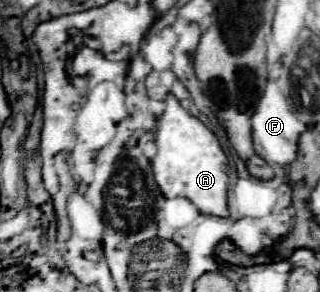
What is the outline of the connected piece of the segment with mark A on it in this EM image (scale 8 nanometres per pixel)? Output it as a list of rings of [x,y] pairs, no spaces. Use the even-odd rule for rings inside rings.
[[[170,93],[166,97],[166,109],[156,123],[156,147],[158,153],[152,159],[154,179],[166,197],[186,197],[200,213],[228,217],[226,191],[228,191],[228,159],[216,139],[216,135],[194,115],[190,115],[178,99]]]

